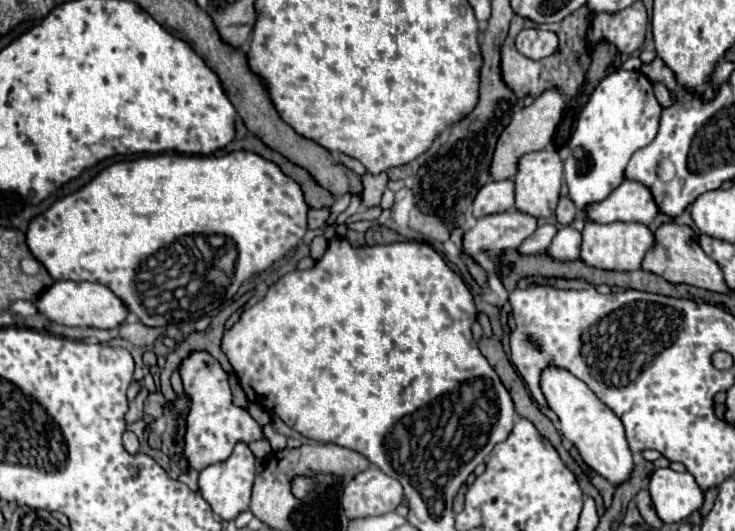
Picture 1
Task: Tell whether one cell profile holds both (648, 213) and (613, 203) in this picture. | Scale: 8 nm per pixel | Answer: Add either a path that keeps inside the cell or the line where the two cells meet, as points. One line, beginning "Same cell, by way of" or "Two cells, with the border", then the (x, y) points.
Same cell, by way of (631, 209)

